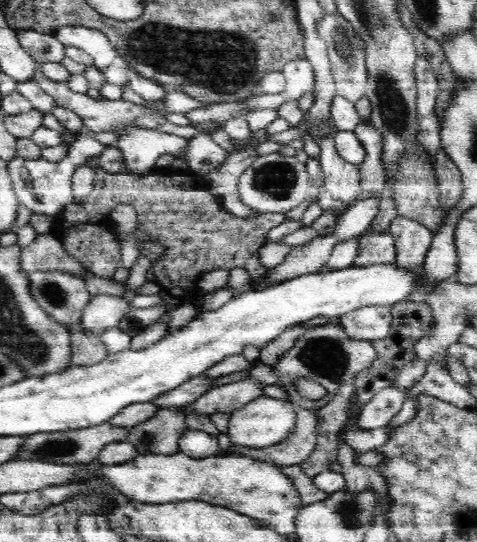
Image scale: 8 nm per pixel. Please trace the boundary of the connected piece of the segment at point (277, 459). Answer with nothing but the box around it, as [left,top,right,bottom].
[220,409,317,468]

